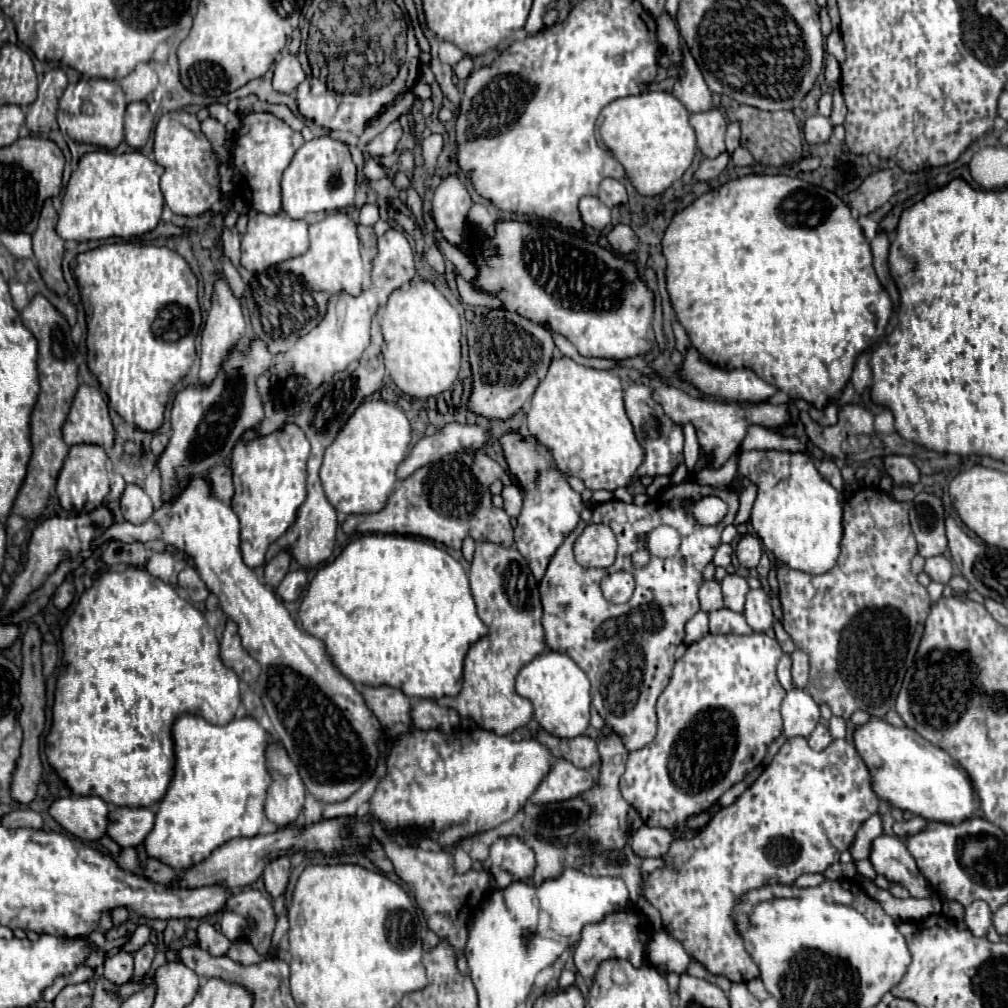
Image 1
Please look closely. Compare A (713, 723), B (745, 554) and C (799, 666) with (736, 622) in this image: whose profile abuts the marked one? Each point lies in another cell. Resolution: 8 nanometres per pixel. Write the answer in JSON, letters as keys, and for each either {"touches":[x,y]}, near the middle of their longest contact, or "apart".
{"A":{"touches":[731,633]},"B":"apart","C":"apart"}

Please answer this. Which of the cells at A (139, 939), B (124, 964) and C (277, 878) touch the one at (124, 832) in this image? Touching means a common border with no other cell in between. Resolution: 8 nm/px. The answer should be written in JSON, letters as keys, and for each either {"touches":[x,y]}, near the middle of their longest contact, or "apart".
{"A":"apart","B":"apart","C":"apart"}

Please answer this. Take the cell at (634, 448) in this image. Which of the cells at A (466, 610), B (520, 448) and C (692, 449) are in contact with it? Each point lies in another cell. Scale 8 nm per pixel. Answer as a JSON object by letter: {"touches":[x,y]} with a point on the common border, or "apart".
{"A":"apart","B":{"touches":[549,453]},"C":"apart"}

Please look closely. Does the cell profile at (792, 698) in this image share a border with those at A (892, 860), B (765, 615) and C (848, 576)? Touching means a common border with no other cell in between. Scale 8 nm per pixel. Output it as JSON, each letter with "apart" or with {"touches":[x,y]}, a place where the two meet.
{"A":"apart","B":"apart","C":{"touches":[811,697]}}

